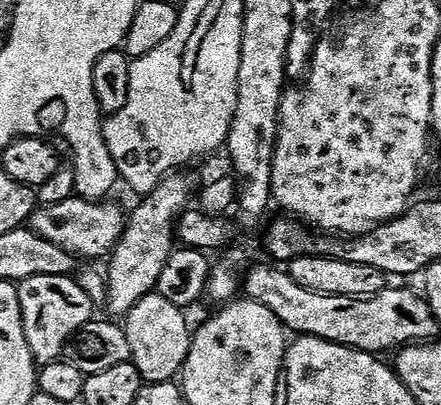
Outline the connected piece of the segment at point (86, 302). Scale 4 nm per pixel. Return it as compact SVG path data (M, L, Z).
M36 275L32 279L24 279L18 285L18 298L22 308L24 335L39 366L59 360L79 331L96 317L96 306L73 276Z

